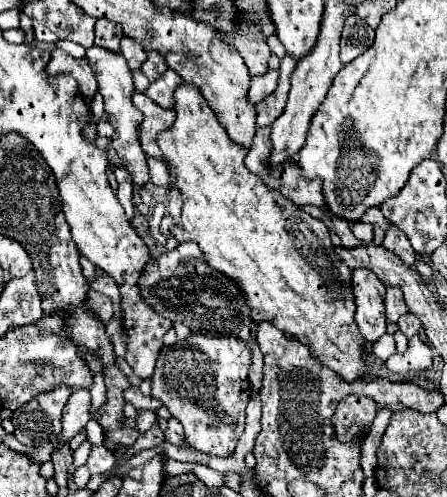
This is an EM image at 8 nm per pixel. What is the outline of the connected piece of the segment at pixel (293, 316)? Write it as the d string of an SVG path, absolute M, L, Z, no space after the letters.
M182 83L182 87L178 85L176 91L174 91L174 107L172 109L176 111L176 121L172 123L172 127L168 127L166 131L158 133L158 137L156 137L156 143L162 149L162 157L166 159L166 165L170 169L170 179L172 179L174 187L182 193L182 199L184 199L182 219L180 219L180 225L172 229L172 235L180 243L182 241L196 241L200 245L200 249L204 251L206 261L210 263L210 267L214 267L216 271L222 271L224 275L228 275L230 279L234 279L238 283L238 289L244 293L246 303L252 309L252 319L254 321L272 321L286 335L298 337L302 343L310 345L314 357L318 357L326 367L330 367L336 373L340 373L346 381L354 381L354 379L362 377L366 373L366 365L364 365L364 339L362 339L362 335L360 335L360 331L358 331L358 327L354 323L354 295L350 291L350 269L342 261L338 261L338 255L334 255L328 227L320 219L316 219L316 217L308 215L306 211L302 211L300 207L294 207L294 203L290 203L290 199L286 199L278 191L272 191L270 187L266 187L256 175L252 175L246 169L244 157L246 157L248 149L238 147L234 141L230 141L230 137L226 135L226 127L210 111L206 99L202 97L202 93L200 93L200 89L196 85L190 85L190 83Z

